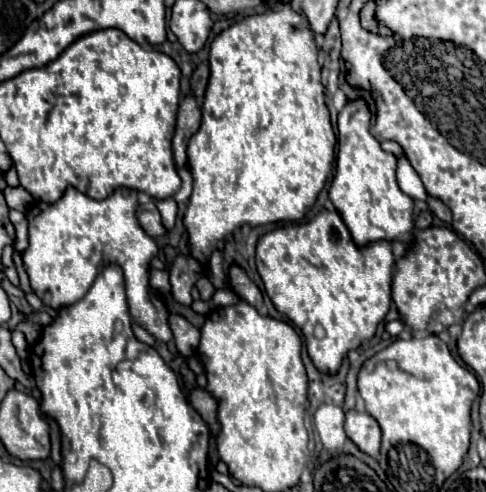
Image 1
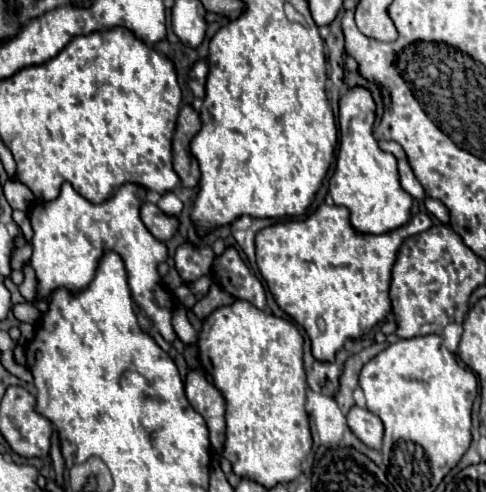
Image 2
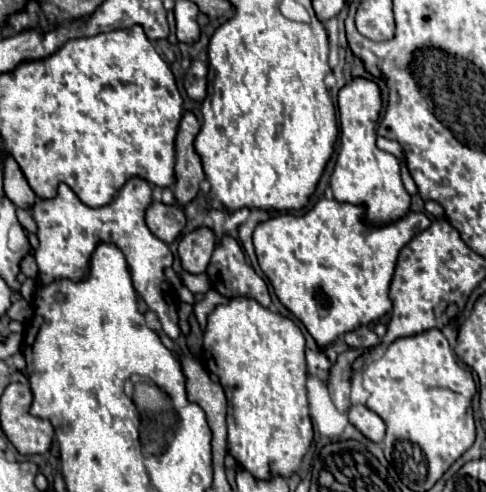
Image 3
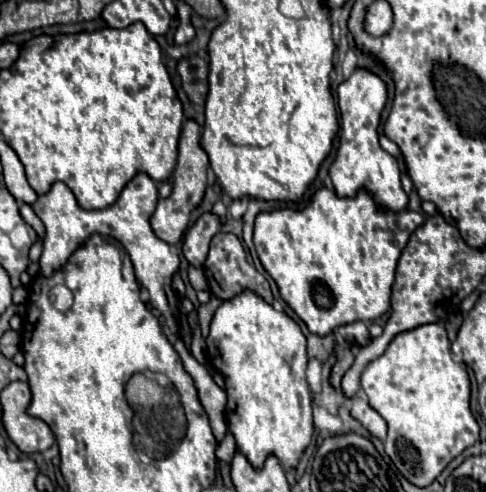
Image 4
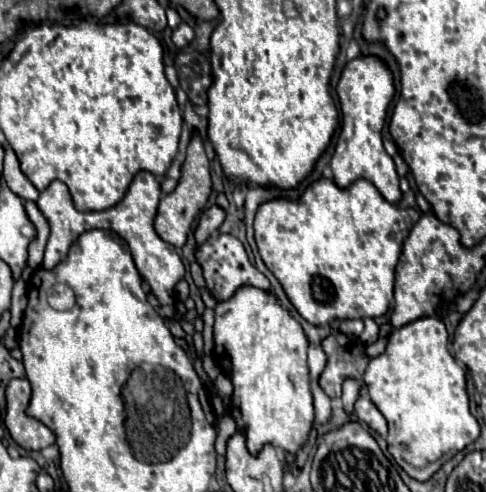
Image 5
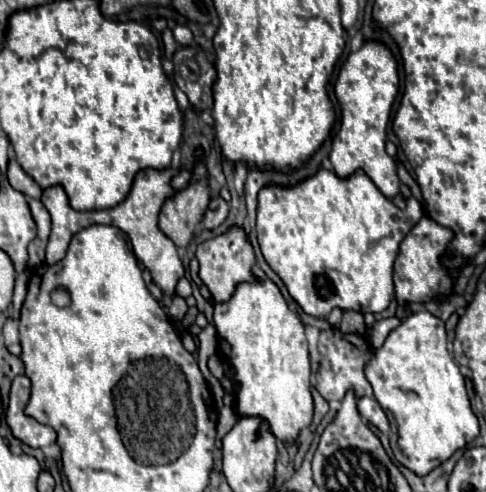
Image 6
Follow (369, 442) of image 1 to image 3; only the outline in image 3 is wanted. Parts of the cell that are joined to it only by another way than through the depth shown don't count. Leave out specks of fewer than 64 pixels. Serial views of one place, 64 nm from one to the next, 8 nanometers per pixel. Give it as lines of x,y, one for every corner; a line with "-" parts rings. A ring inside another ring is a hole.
354,404
350,410
348,410
348,420
350,424
354,424
368,440
380,444
384,440
384,432
386,432
386,424
384,420
374,414
372,410
368,410
366,406
362,404

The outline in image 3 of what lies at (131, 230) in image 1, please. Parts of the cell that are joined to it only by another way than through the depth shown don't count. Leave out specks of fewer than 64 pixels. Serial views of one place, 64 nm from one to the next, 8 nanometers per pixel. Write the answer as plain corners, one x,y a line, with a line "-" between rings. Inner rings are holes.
142,178
128,180
120,192
114,196
114,200
100,208
90,208
80,202
80,198
68,188
68,184
58,186
56,198
50,200
36,200
32,206
32,218
38,226
38,248
36,248
36,264
38,264
38,278
40,284
52,284
56,280
72,280
80,282
88,276
90,270
90,258
94,248
100,242
116,244
128,262
132,284
138,296
148,304
152,312
156,312
162,330
168,334
168,338
176,340
180,336
178,328
178,314
176,314
176,296
170,294
170,286
164,278
164,268
172,266
172,252
168,246
158,240
144,222
144,210
152,202
152,188
-
172,310
174,310
174,322
172,322

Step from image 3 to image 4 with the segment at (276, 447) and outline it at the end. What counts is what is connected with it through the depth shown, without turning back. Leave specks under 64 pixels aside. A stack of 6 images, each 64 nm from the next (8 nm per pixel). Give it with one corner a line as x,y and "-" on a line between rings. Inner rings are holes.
242,292
218,306
206,338
208,364
224,376
228,408
228,430
236,440
236,450
248,458
252,468
260,470
268,456
276,456
282,468
296,468
302,452
312,440
312,396
306,382
306,338
300,326
284,312
276,312
254,292

